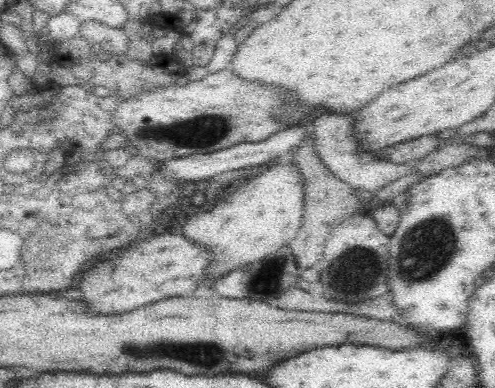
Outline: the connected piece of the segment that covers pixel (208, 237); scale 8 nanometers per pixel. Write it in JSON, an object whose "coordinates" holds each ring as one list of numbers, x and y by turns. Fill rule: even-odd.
{"coordinates":[[273,162,267,166,271,168,247,180,211,212,199,212,187,218,187,222,181,226,185,238,195,240,197,244,205,244,213,250,213,264,203,284,209,286,213,280,227,274,229,270,241,264,261,260,296,238,302,225,305,179,301,172,297,172,297,167,293,163,275,166]]}

